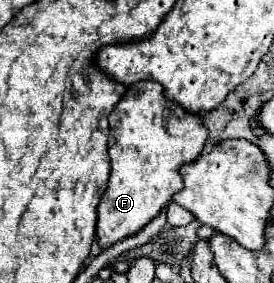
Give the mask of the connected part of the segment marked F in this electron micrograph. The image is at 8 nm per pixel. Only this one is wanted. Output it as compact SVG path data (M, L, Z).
M155 81L131 85L109 115L109 125L111 177L97 209L97 243L101 249L139 233L161 213L173 195L183 189L179 169L193 163L207 141L201 119L183 111L177 103L169 103Z

